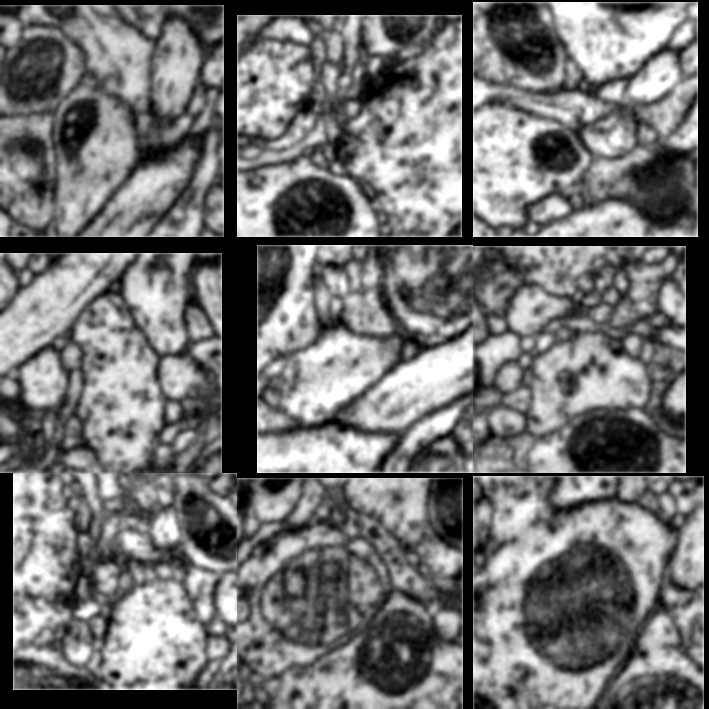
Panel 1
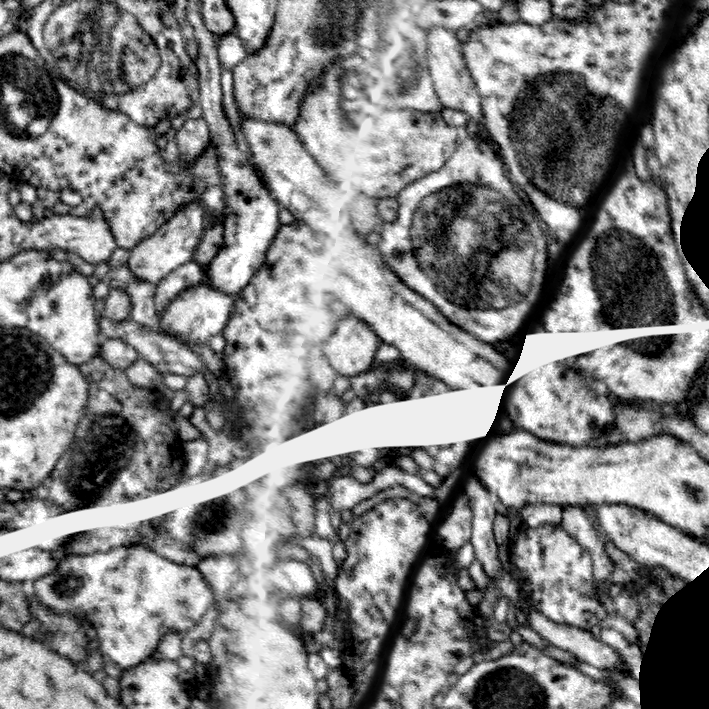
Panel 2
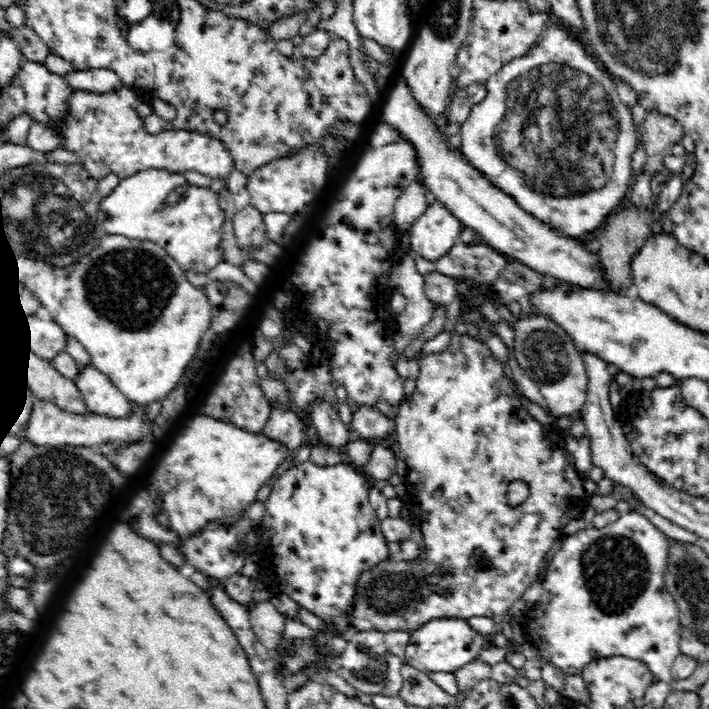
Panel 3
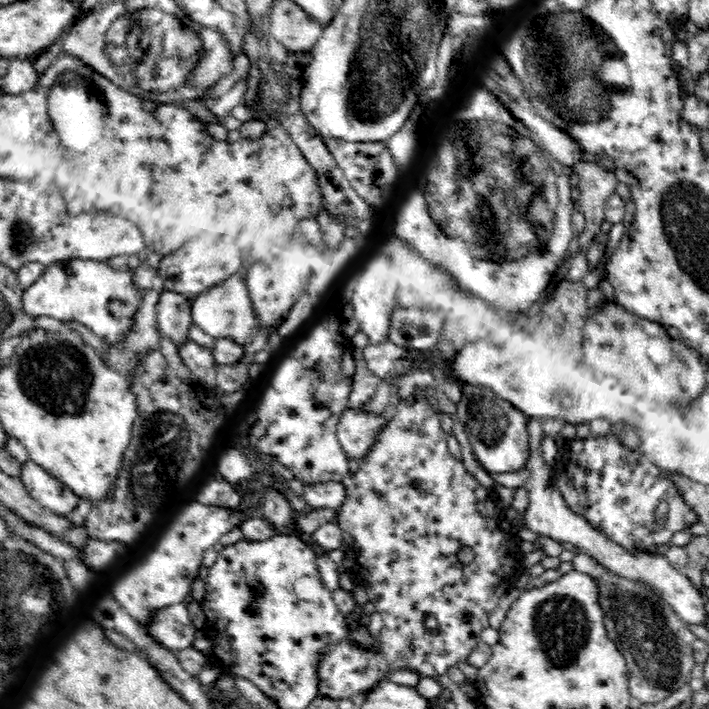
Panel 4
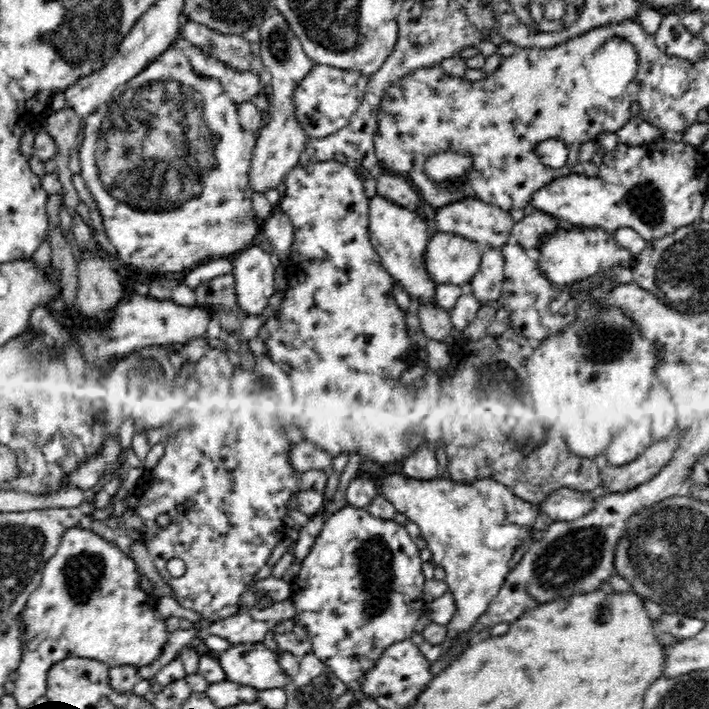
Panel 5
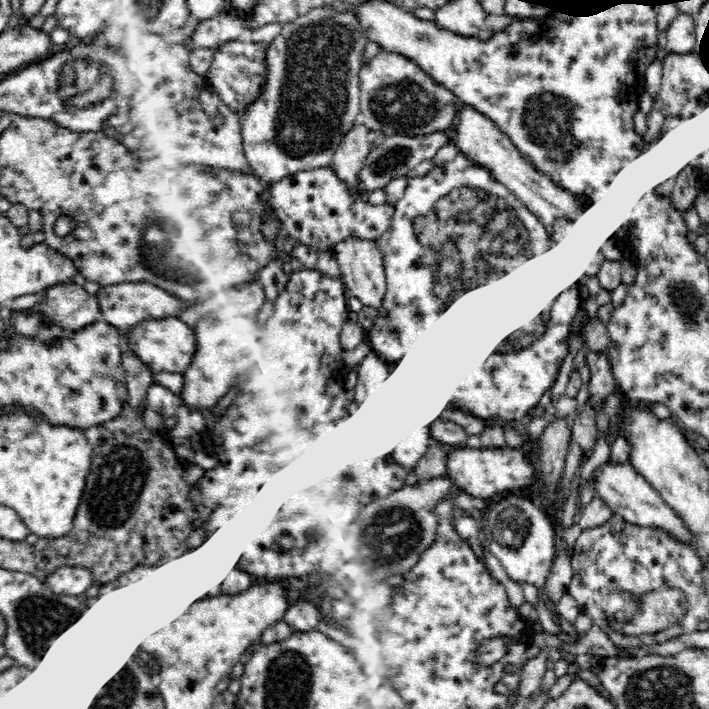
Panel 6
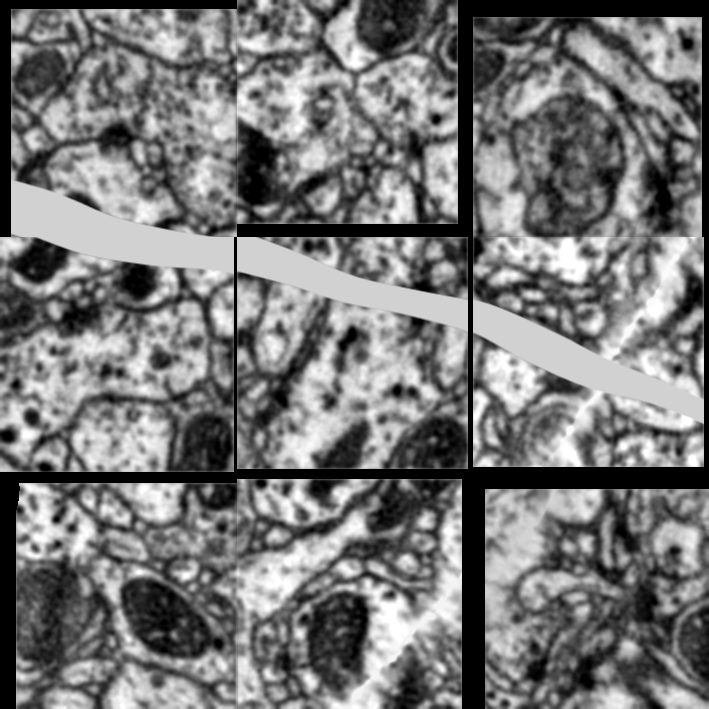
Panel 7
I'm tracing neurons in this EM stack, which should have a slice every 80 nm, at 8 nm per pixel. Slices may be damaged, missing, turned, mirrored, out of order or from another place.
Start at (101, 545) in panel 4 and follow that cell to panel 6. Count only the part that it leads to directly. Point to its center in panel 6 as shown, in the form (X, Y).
(68, 580)

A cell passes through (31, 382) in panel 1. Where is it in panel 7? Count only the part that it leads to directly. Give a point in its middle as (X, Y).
(451, 344)

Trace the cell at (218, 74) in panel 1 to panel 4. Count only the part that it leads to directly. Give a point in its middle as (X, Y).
(292, 28)

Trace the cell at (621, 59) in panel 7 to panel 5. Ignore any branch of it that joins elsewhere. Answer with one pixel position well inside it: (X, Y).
(159, 28)

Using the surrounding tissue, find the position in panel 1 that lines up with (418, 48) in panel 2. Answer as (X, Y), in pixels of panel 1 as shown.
(4, 67)

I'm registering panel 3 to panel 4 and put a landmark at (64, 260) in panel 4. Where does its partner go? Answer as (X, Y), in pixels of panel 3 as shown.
(145, 176)

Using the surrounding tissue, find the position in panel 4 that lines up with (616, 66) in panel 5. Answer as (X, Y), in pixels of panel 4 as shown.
(73, 112)

